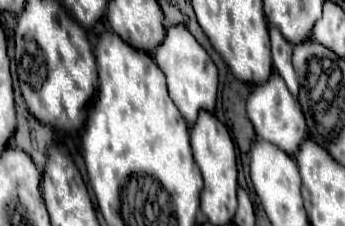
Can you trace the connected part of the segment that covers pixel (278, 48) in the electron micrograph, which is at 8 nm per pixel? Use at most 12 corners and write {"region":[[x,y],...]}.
{"region":[[270,26],[272,64],[286,86],[298,96],[292,66],[292,44]]}

